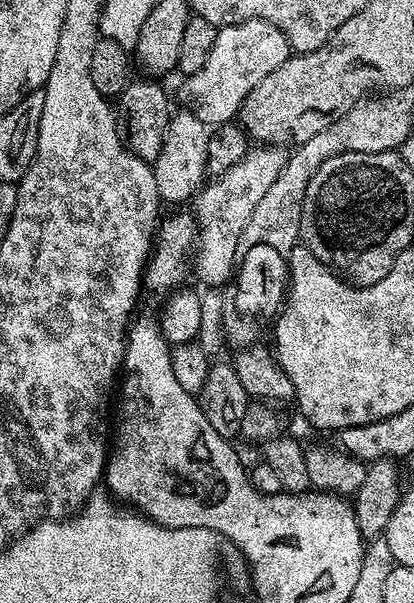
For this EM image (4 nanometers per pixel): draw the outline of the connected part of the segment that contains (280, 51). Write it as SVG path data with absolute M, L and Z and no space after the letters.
M251 18L233 26L219 27L214 48L210 48L210 56L206 56L206 64L183 79L183 105L209 128L231 123L252 89L289 57L288 38L272 22Z

